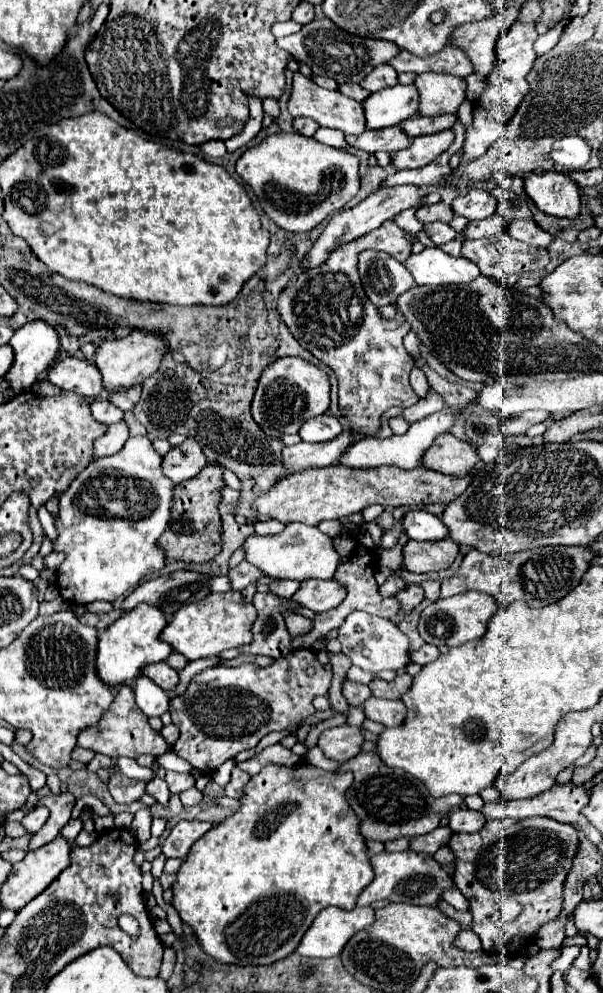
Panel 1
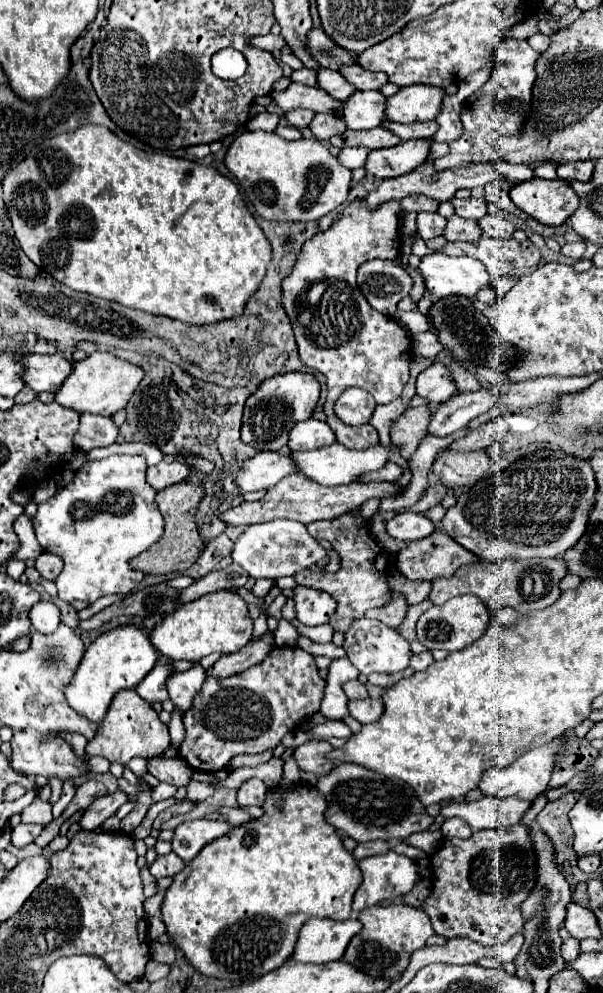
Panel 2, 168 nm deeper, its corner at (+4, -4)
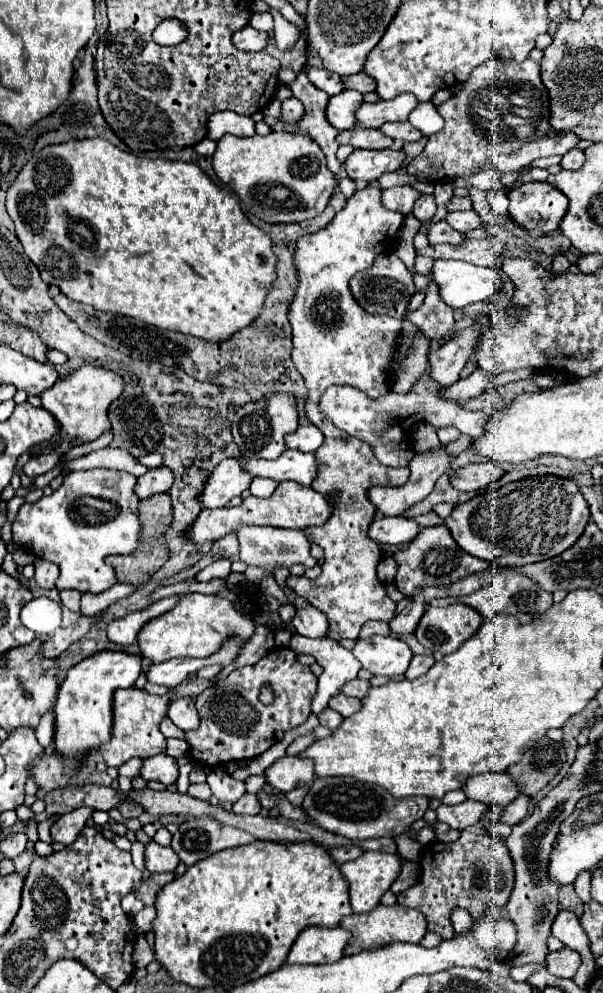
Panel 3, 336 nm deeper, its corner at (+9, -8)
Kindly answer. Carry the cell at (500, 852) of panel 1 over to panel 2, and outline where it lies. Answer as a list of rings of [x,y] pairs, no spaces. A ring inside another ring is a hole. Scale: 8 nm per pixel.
[[[517,823],[517,827],[503,829],[481,829],[469,839],[451,837],[441,843],[441,847],[431,855],[433,867],[433,891],[423,901],[421,909],[429,915],[437,935],[451,939],[457,935],[469,937],[481,945],[501,945],[511,935],[523,931],[523,915],[519,905],[527,899],[535,885],[535,853],[529,839],[529,827]]]

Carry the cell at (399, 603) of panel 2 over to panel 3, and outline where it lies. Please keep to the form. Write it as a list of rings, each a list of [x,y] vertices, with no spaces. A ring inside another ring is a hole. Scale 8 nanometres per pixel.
[[[368,621],[362,626],[360,637],[370,637],[370,635],[390,635],[390,627],[386,621]]]

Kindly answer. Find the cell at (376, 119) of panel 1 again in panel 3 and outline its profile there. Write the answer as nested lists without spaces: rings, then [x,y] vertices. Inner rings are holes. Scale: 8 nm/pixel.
[[[344,89],[340,95],[330,97],[330,103],[326,107],[328,121],[338,131],[350,131],[356,125],[356,109],[362,105],[362,93]]]

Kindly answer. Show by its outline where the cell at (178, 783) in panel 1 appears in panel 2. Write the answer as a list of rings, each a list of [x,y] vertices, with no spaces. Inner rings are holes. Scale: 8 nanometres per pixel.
[[[179,755],[173,757],[151,757],[147,761],[147,771],[157,777],[159,781],[171,783],[175,787],[185,787],[191,781],[193,769],[189,767],[189,763],[183,763],[183,759],[179,759]]]

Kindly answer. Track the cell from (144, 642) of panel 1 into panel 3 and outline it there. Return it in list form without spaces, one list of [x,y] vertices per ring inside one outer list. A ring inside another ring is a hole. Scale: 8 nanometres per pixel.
[[[98,651],[92,657],[76,663],[60,685],[54,715],[56,715],[56,735],[54,747],[62,755],[82,757],[84,753],[106,743],[112,733],[112,693],[118,687],[134,687],[142,671],[142,655],[130,655],[124,651]]]

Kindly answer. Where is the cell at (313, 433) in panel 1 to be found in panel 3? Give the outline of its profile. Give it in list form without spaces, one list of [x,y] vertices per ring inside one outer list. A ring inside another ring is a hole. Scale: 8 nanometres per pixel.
[[[300,425],[296,431],[286,435],[288,449],[312,451],[314,453],[322,443],[324,443],[324,435],[314,425]]]

